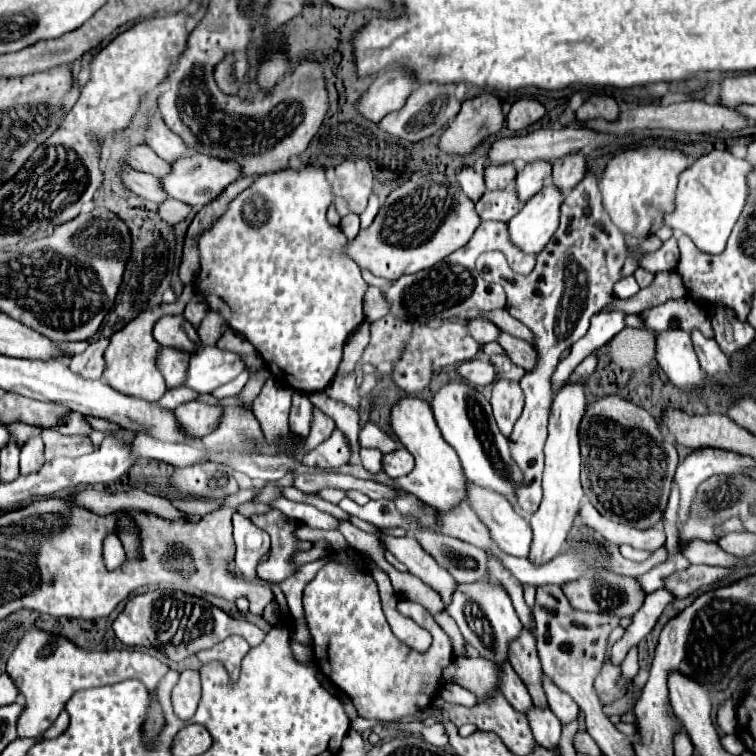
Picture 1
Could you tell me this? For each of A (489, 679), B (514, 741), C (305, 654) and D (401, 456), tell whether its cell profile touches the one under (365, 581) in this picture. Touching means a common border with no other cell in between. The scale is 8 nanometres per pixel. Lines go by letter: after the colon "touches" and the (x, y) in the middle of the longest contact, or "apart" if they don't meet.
A: touches (444, 667)
B: touches (433, 695)
C: touches (313, 652)
D: apart

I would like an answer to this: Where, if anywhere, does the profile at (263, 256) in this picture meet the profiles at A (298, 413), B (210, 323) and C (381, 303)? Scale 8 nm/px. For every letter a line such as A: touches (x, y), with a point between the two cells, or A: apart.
A: touches (301, 391)
B: touches (221, 315)
C: touches (363, 303)

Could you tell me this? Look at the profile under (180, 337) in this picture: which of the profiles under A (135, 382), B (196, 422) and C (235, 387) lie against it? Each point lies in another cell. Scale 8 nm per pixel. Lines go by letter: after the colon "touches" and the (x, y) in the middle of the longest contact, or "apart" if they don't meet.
A: touches (156, 323)
B: apart
C: apart

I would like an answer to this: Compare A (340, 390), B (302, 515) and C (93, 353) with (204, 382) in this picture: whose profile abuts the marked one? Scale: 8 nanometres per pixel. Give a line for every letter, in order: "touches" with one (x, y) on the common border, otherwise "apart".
A: apart
B: apart
C: apart

